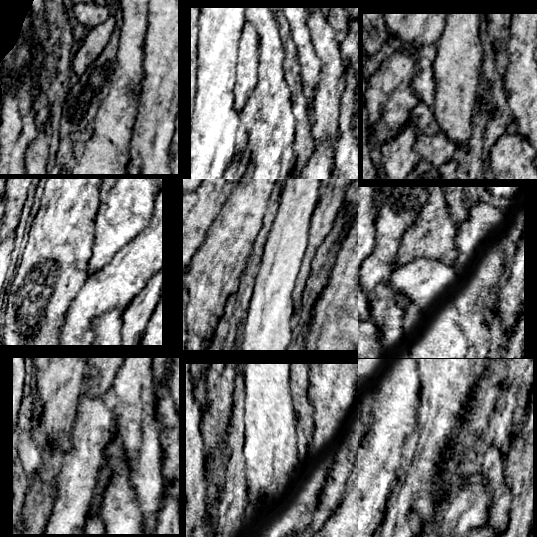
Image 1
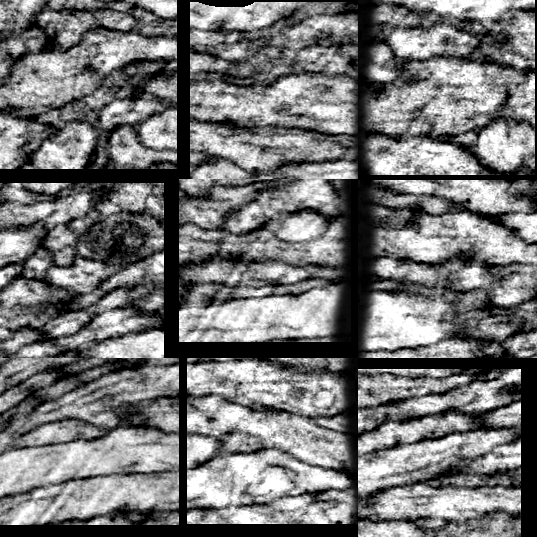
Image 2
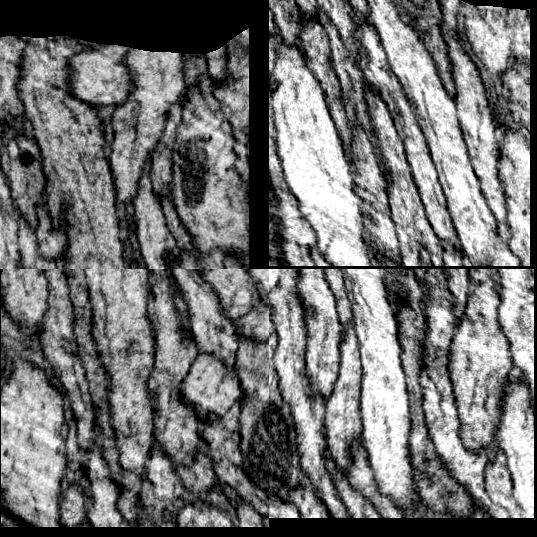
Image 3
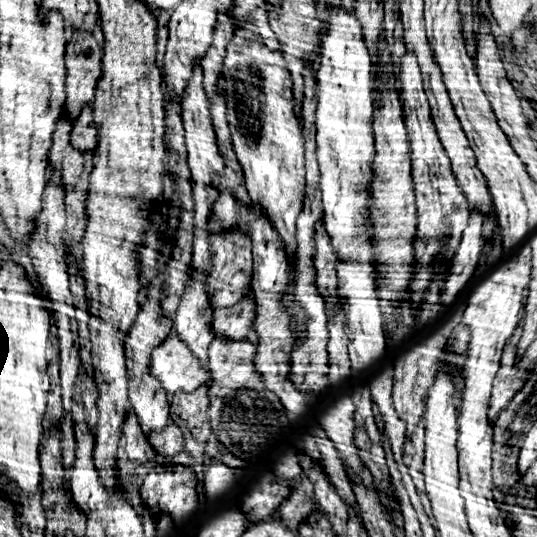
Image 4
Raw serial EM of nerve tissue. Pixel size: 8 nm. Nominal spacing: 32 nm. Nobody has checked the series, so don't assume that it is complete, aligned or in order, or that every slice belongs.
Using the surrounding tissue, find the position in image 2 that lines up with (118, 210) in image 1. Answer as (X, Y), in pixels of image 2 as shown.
(272, 480)

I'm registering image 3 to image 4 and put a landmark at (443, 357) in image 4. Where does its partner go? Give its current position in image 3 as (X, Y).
(510, 397)

